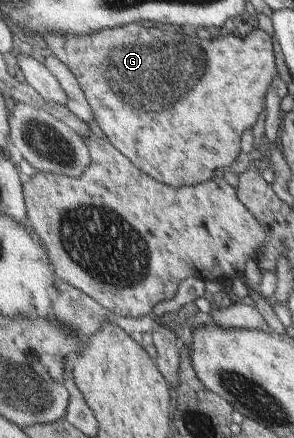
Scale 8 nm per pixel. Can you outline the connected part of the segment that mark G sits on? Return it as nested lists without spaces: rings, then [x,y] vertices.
[[[127,24],[121,27],[113,27],[102,30],[98,33],[79,36],[63,36],[63,34],[43,34],[43,40],[47,44],[51,55],[73,72],[73,76],[83,91],[85,100],[92,112],[92,119],[103,132],[104,137],[120,153],[123,153],[127,160],[131,161],[142,173],[146,173],[153,180],[159,181],[164,185],[177,188],[188,187],[205,183],[219,176],[219,168],[223,170],[231,169],[231,163],[237,158],[240,151],[240,138],[245,130],[249,130],[255,124],[259,112],[264,110],[264,96],[273,77],[277,74],[275,69],[275,58],[273,57],[273,48],[271,47],[271,36],[267,35],[261,29],[256,28],[244,39],[234,37],[233,35],[215,36],[209,40],[201,40],[199,36],[180,35],[172,28],[147,28],[147,24]]]

